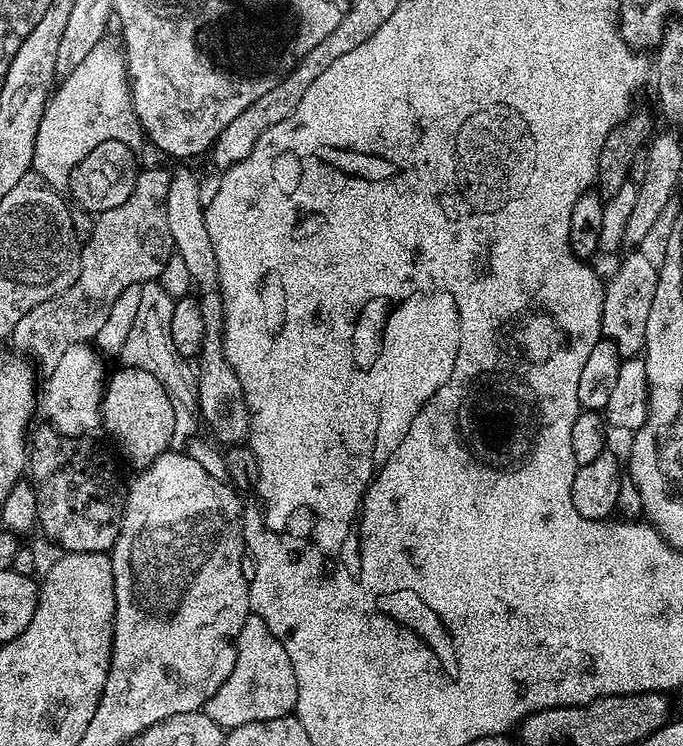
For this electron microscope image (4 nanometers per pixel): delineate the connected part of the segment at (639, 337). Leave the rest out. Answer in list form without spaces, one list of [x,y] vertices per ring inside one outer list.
[[[638,250],[625,258],[612,281],[604,284],[602,322],[600,331],[620,351],[621,357],[640,356],[646,342],[646,321],[650,319],[650,306],[654,306],[654,294],[660,281],[660,273]]]

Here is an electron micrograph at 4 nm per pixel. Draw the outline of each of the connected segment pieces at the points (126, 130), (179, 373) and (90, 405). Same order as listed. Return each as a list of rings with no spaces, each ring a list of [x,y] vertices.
[[[108,43],[94,46],[94,50],[90,50],[89,56],[79,64],[78,70],[63,77],[48,98],[34,142],[31,171],[41,176],[50,188],[67,189],[74,166],[78,166],[78,162],[82,162],[82,158],[86,158],[86,154],[102,142],[126,142],[126,146],[133,150],[141,147],[136,136],[142,129],[132,105],[124,54],[117,45],[115,48]]]
[[[156,280],[142,284],[139,289],[137,315],[130,326],[130,334],[118,354],[118,360],[121,360],[119,363],[123,367],[144,370],[163,384],[174,410],[174,430],[169,447],[173,451],[185,451],[189,441],[197,435],[200,422],[195,383],[184,372],[183,357],[178,354],[170,338],[171,315],[175,299],[166,294]]]
[[[87,343],[75,344],[62,354],[62,358],[58,360],[58,365],[52,368],[47,375],[49,378],[46,390],[43,389],[40,394],[40,410],[48,418],[47,423],[57,432],[62,433],[63,436],[78,438],[87,435],[86,432],[101,425],[101,403],[106,372],[103,372],[99,358],[101,359],[99,353],[91,345]]]

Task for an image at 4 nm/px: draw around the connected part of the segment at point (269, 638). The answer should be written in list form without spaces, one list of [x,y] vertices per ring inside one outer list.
[[[250,614],[235,645],[234,668],[222,686],[218,686],[218,690],[204,703],[202,711],[225,730],[289,715],[296,707],[298,682],[294,678],[294,666],[290,666],[290,657],[286,650],[282,650],[282,642],[270,634],[262,618]]]

